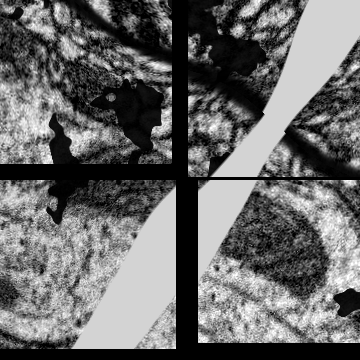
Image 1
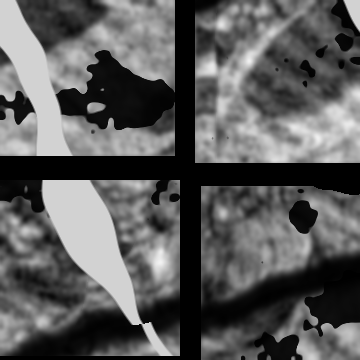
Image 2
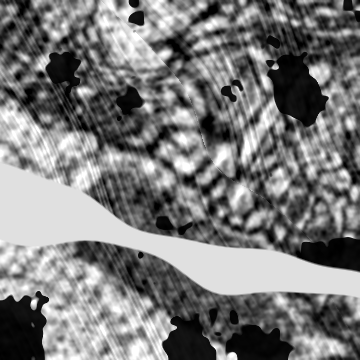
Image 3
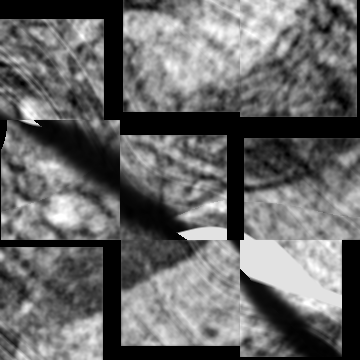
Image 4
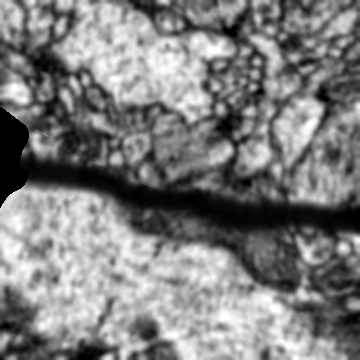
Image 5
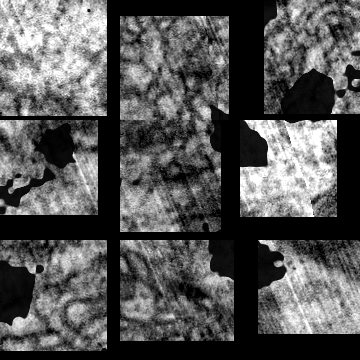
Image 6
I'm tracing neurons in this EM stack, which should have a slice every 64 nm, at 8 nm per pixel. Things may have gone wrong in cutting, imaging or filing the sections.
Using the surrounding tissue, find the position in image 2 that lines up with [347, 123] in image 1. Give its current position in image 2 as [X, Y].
[23, 318]

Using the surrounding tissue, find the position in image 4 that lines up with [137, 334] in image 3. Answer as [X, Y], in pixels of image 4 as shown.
[215, 276]

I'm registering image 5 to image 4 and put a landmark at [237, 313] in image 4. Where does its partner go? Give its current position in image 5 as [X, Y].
[126, 325]

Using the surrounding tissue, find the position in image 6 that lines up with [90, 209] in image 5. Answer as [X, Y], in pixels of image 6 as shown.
[60, 0]

